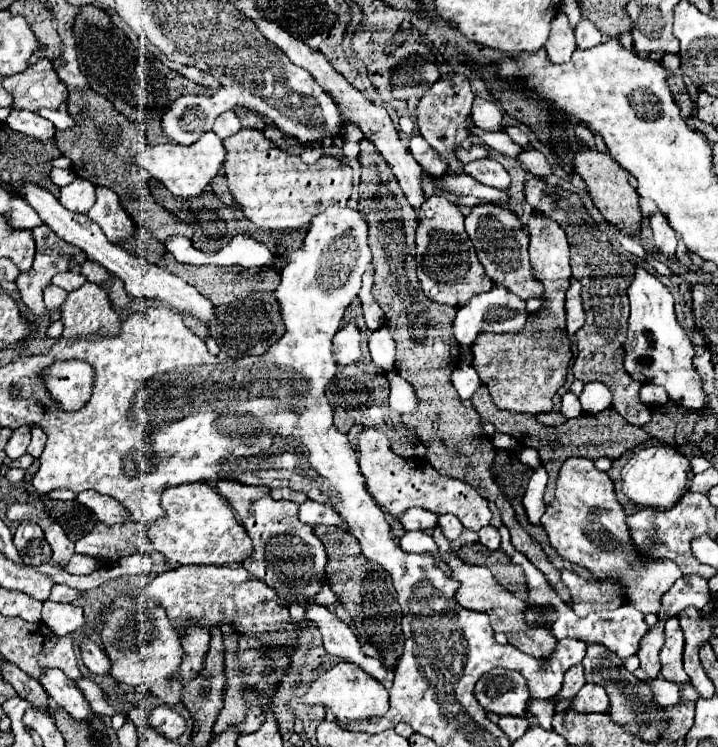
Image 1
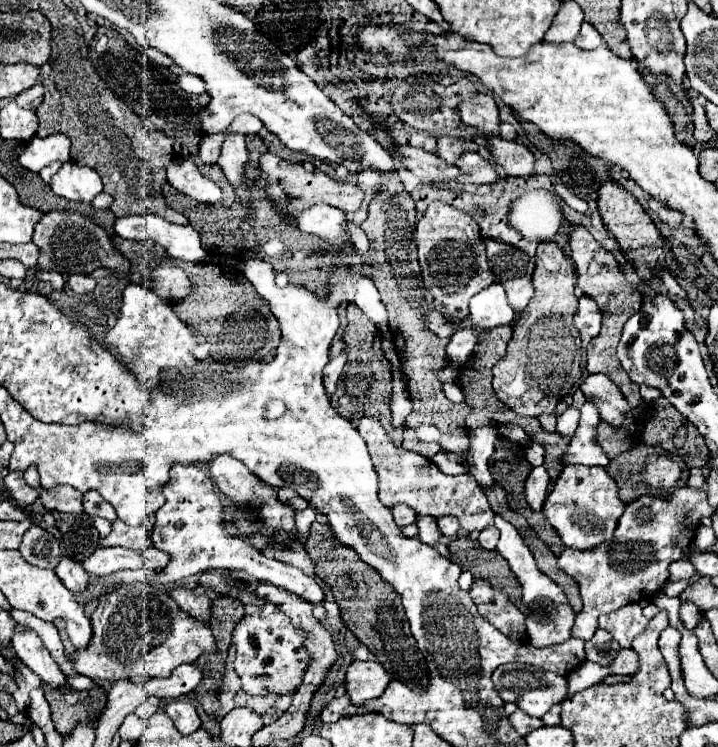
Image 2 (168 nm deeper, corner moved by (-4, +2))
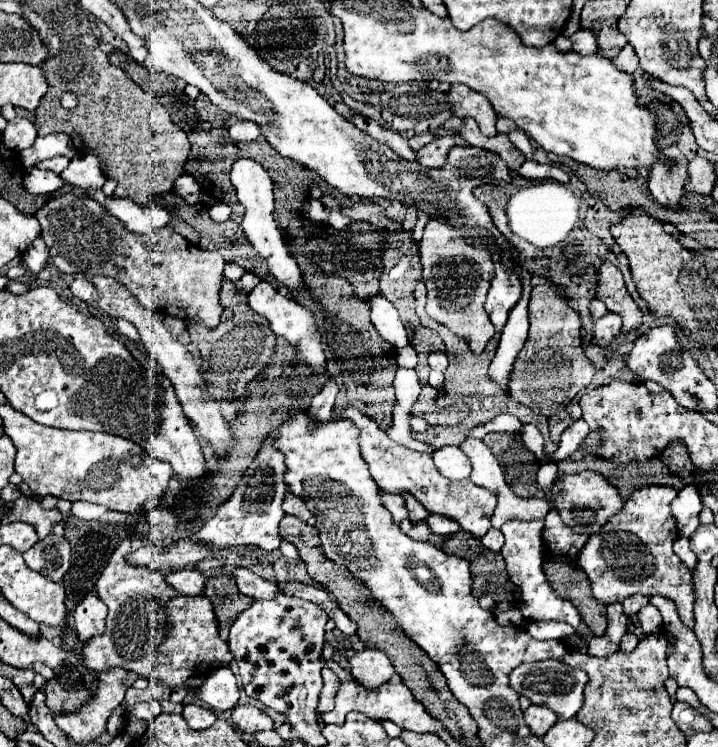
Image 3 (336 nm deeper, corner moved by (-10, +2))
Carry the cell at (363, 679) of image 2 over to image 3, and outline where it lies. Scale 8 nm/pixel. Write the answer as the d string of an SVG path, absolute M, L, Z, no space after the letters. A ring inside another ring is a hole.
M364 648L364 650L356 652L348 662L350 662L352 678L358 684L362 684L364 688L378 688L378 686L390 682L394 676L392 662L380 650Z

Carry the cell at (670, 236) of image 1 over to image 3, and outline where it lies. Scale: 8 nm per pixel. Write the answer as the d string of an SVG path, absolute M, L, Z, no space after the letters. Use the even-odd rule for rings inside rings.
M654 164L648 176L648 188L652 196L668 208L676 208L680 198L684 196L684 182L686 182L686 172L670 172L662 170L662 164Z

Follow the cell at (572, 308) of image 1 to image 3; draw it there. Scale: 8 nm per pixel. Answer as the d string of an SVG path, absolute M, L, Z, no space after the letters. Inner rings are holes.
M610 312L608 316L604 316L604 318L600 318L600 320L594 320L592 332L594 332L596 344L602 346L602 348L606 348L606 346L610 346L612 340L622 332L622 318L620 318L618 314L612 314L612 312Z

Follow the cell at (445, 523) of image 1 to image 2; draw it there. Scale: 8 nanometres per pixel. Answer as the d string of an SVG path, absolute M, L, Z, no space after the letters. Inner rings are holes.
M444 516L444 518L438 518L438 528L440 528L440 532L442 532L444 536L452 538L452 536L458 534L460 524L458 524L458 520L454 520L454 518L450 518L450 516Z

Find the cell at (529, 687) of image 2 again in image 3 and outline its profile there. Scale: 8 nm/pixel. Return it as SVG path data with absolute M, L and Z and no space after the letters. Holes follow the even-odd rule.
M542 660L536 664L522 664L516 668L516 672L510 674L510 686L518 694L528 696L538 706L548 706L564 720L578 714L580 706L584 704L586 684L588 684L588 674L584 670L570 668L568 664L564 664L560 660Z

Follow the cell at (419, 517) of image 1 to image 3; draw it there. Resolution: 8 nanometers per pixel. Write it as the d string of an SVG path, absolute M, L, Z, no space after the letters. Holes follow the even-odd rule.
M384 492L384 494L382 494L382 504L384 504L384 508L392 514L392 518L394 518L396 522L402 522L402 520L408 516L408 510L406 510L406 506L404 506L404 498L402 498L402 496Z

